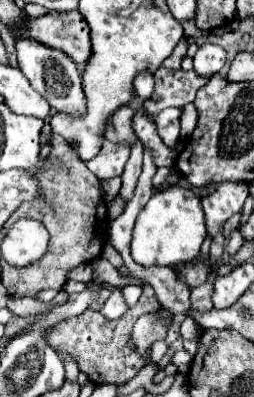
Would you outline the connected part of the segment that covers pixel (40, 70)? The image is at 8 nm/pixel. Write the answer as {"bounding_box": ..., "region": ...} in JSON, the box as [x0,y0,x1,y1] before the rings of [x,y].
{"bounding_box":[16,40,86,118],"region":[[[16,40],[16,52],[18,52],[18,64],[24,76],[30,80],[32,88],[44,96],[58,114],[70,114],[72,118],[84,118],[86,112],[86,94],[82,88],[82,76],[78,72],[78,66],[60,50],[44,46],[36,40]]]}

